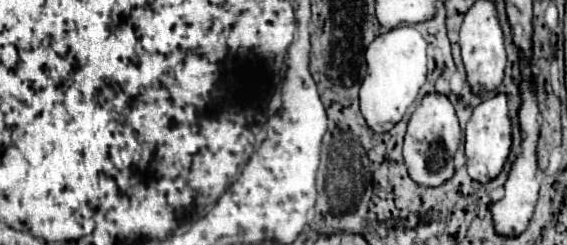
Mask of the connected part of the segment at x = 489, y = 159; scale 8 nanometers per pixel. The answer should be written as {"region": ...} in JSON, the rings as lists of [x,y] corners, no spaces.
{"region":[[[496,94],[494,98],[482,102],[470,122],[466,124],[466,166],[468,166],[468,174],[470,178],[474,178],[476,182],[490,182],[492,178],[496,178],[508,158],[510,152],[510,144],[512,144],[512,126],[510,126],[510,118],[508,118],[508,96],[506,94]]]}

